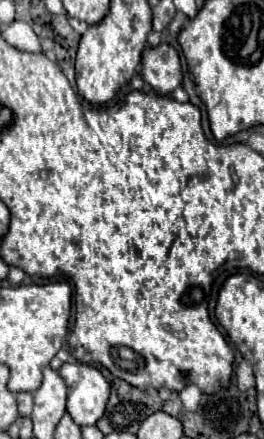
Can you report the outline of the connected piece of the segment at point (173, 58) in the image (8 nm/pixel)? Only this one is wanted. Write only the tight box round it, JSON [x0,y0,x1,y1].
[142,42,182,96]

